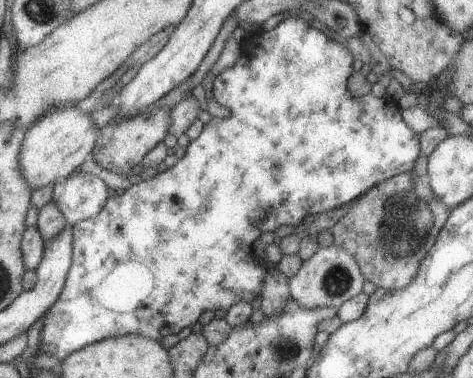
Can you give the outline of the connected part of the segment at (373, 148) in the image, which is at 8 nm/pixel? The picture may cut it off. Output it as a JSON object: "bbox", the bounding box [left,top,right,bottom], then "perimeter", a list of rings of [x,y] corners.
{"bbox":[41,19,420,361],"perimeter":[[[286,19],[276,25],[272,31],[259,31],[247,33],[240,42],[242,56],[232,67],[224,69],[215,78],[213,91],[214,100],[230,110],[230,115],[224,119],[212,118],[200,136],[190,141],[186,147],[186,155],[164,173],[158,173],[150,180],[142,180],[136,185],[126,189],[122,195],[108,197],[104,208],[96,215],[85,221],[77,222],[74,227],[72,266],[68,271],[64,287],[54,305],[48,309],[41,335],[41,353],[46,352],[62,361],[68,354],[82,349],[85,345],[96,343],[116,336],[136,334],[142,337],[162,340],[166,335],[178,334],[184,327],[193,326],[204,311],[222,310],[226,312],[240,303],[240,301],[257,304],[262,293],[266,269],[256,261],[252,253],[254,241],[263,232],[273,232],[281,225],[296,227],[303,223],[304,217],[309,214],[321,214],[341,206],[347,206],[354,199],[362,196],[374,185],[401,175],[413,172],[414,163],[420,157],[420,137],[404,122],[402,110],[390,99],[379,99],[373,94],[356,98],[348,91],[348,79],[354,72],[355,58],[350,49],[338,41],[330,39],[327,35],[314,29],[304,19]]]}

